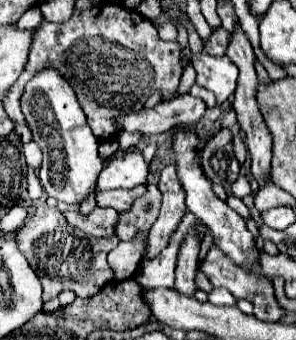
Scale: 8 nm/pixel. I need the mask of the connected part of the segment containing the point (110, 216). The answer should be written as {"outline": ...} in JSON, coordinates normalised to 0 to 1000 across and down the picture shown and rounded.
{"outline":[[[328,606],[301,641],[280,641],[260,618],[220,624],[220,641],[240,665],[280,676],[294,694],[321,700],[368,700],[389,688],[389,665],[402,653],[402,624],[389,612],[341,612]]]}

